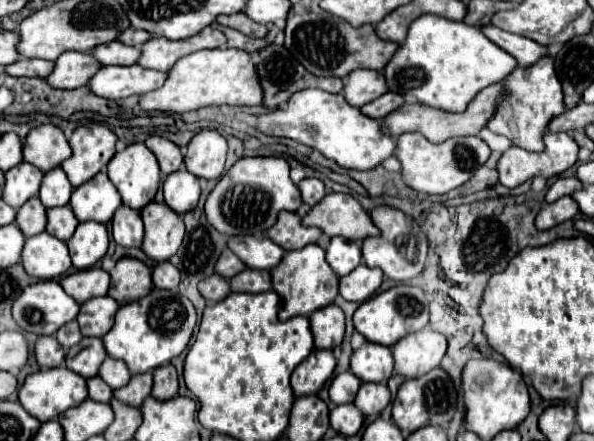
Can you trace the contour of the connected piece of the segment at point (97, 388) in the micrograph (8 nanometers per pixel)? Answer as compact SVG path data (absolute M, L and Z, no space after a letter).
M91 377L91 379L87 381L87 387L89 387L89 397L91 397L93 401L109 403L111 397L113 397L111 387L109 387L101 377Z

